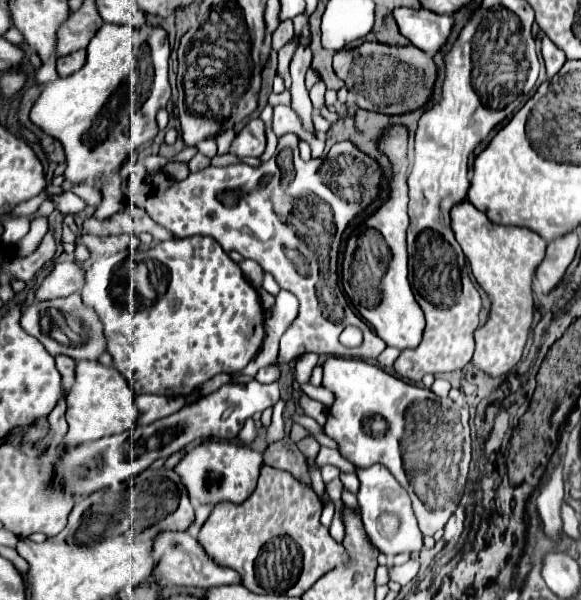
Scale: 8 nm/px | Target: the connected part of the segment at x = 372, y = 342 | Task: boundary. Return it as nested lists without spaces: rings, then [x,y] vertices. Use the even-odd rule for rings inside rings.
[[[295,135],[279,137],[277,155],[261,167],[251,167],[243,163],[229,167],[211,165],[207,169],[191,173],[183,181],[173,181],[165,173],[149,173],[143,181],[141,191],[137,195],[129,195],[131,203],[127,205],[127,209],[139,207],[147,211],[155,223],[171,229],[179,239],[191,235],[211,235],[227,253],[237,251],[243,257],[261,263],[261,267],[275,277],[281,289],[291,291],[299,299],[299,315],[281,337],[279,361],[295,361],[305,351],[319,353],[325,357],[351,357],[363,361],[377,359],[379,353],[387,347],[385,341],[381,341],[371,331],[371,327],[353,313],[339,285],[339,251],[345,239],[345,231],[351,227],[351,223],[355,223],[355,207],[347,207],[347,203],[343,203],[343,199],[339,199],[339,195],[335,195],[335,191],[327,187],[325,159],[305,163],[299,157],[297,143],[299,139]],[[337,301],[343,307],[343,313],[337,313]],[[347,325],[355,325],[363,331],[363,343],[355,349],[347,349],[339,343],[339,335]]]

